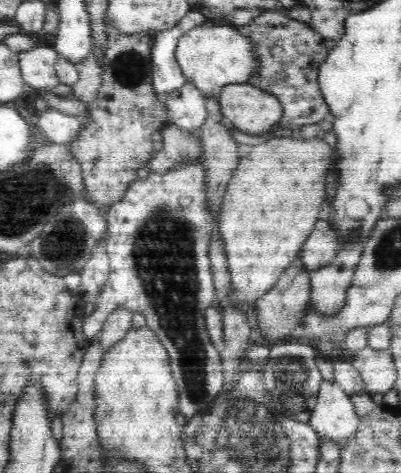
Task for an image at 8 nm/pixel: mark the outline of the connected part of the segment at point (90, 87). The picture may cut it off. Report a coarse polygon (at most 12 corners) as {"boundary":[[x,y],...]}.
{"boundary":[[93,52],[74,64],[71,85],[76,99],[91,103],[101,88],[102,64]]}

